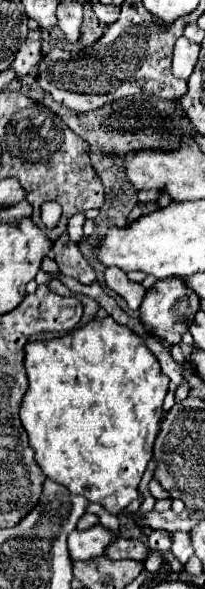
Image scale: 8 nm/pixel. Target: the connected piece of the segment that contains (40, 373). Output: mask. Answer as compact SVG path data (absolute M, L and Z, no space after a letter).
M105 317L103 321L91 321L87 323L85 327L79 327L75 329L73 333L67 333L59 339L51 339L51 341L35 341L35 343L27 343L25 345L25 371L27 371L27 381L29 381L29 387L23 395L23 401L21 401L21 423L29 435L29 443L35 451L35 461L39 463L39 467L43 469L43 473L61 483L63 487L67 487L73 495L83 495L87 501L93 501L93 503L101 503L109 513L117 515L121 513L133 499L139 497L139 481L147 469L147 463L153 455L153 441L157 437L157 431L159 431L159 417L161 417L161 405L163 405L163 399L167 395L167 377L161 373L159 369L159 363L155 361L155 355L143 345L141 337L135 335L131 329L127 329L125 325L119 325L113 317Z

